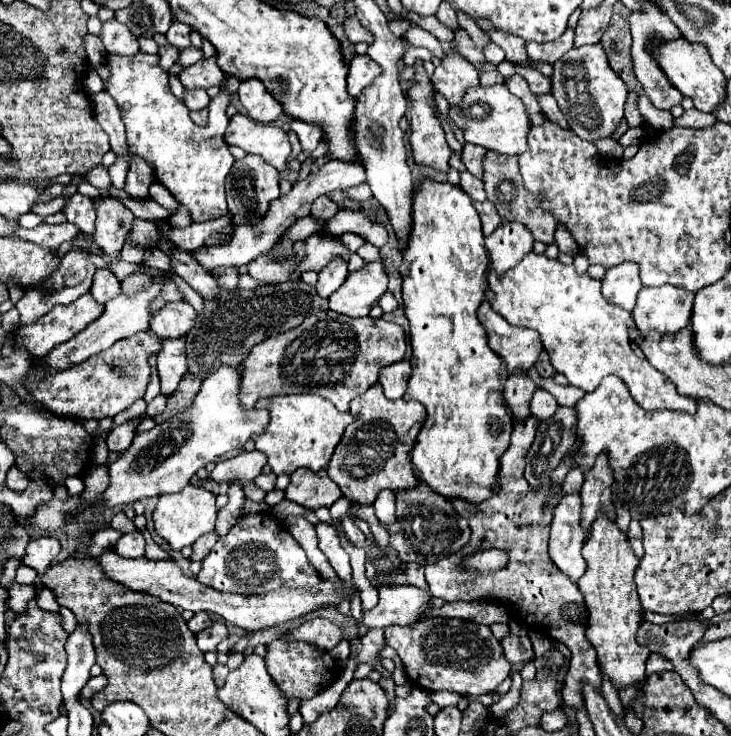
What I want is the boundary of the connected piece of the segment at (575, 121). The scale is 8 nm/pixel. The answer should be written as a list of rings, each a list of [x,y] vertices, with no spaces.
[[[601,43],[571,49],[559,61],[555,61],[553,67],[555,73],[551,77],[551,93],[557,99],[559,109],[567,117],[567,123],[575,131],[575,135],[585,141],[613,137],[625,115],[627,87],[609,67]]]

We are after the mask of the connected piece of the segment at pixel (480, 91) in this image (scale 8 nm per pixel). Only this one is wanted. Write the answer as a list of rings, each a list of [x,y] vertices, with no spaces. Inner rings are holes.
[[[491,85],[491,87],[471,87],[467,89],[459,109],[449,109],[451,119],[463,129],[465,141],[481,145],[485,149],[505,153],[505,155],[521,155],[527,149],[527,135],[531,129],[527,107],[523,101],[509,93],[507,85]]]

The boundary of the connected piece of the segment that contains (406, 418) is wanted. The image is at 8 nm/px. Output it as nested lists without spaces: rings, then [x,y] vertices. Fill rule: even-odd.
[[[375,383],[351,403],[351,413],[355,421],[345,429],[327,465],[327,473],[339,485],[343,497],[353,503],[371,503],[381,489],[413,489],[417,477],[411,469],[409,453],[425,419],[423,405],[405,399],[391,401],[383,395],[383,387]]]

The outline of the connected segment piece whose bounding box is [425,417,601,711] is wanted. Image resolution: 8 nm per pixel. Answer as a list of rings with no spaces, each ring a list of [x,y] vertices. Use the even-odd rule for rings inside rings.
[[[533,417],[523,421],[523,425],[515,423],[515,429],[511,433],[511,445],[503,455],[503,489],[495,497],[491,497],[491,501],[485,501],[483,505],[463,505],[463,501],[453,501],[455,511],[469,521],[469,527],[473,531],[471,541],[451,557],[451,563],[443,561],[435,565],[427,565],[425,579],[435,597],[441,597],[449,603],[457,599],[459,601],[475,601],[487,597],[497,599],[509,607],[515,619],[521,619],[529,627],[539,625],[551,637],[563,641],[571,652],[571,665],[563,687],[563,705],[577,711],[577,709],[585,709],[583,685],[587,683],[593,689],[601,689],[601,673],[599,673],[597,653],[593,645],[587,645],[587,639],[583,637],[583,625],[587,623],[587,609],[583,609],[583,595],[579,593],[577,583],[573,583],[569,577],[563,577],[563,573],[559,573],[559,569],[549,561],[547,555],[551,509],[555,507],[555,501],[559,501],[559,497],[551,499],[549,511],[543,513],[543,501],[547,497],[549,485],[543,487],[539,493],[535,493],[523,477],[525,455],[535,439],[535,431],[537,431],[537,421]],[[477,549],[507,551],[509,555],[507,567],[495,573],[479,573],[479,571],[473,573],[463,569],[461,567],[463,557],[475,553]]]

